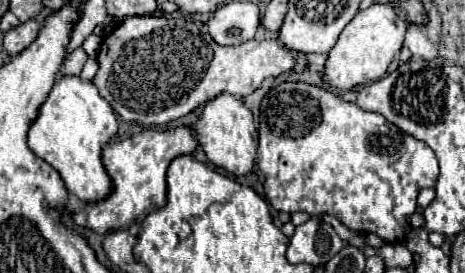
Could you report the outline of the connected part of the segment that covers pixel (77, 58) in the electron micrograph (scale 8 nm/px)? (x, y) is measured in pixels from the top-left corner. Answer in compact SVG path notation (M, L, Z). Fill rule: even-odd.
M76 48L76 50L66 58L66 62L64 62L64 66L62 66L62 72L64 72L66 76L80 74L84 62L86 62L86 52L84 52L82 48Z

